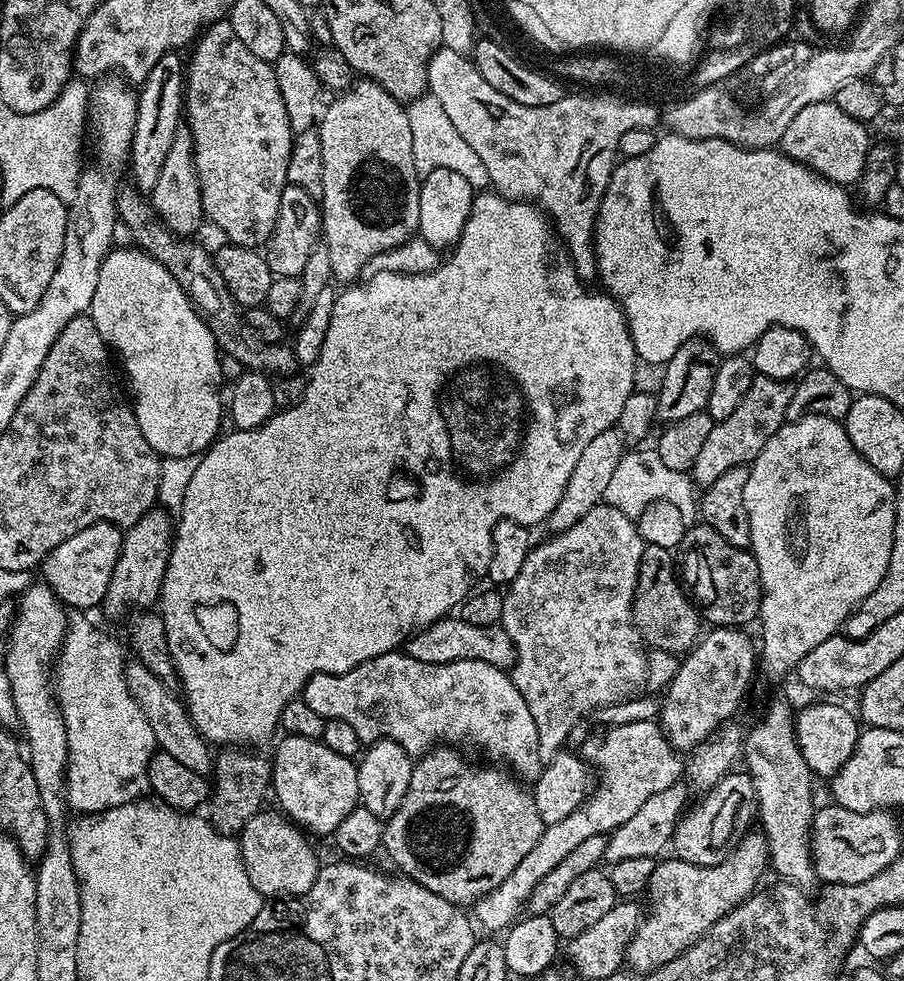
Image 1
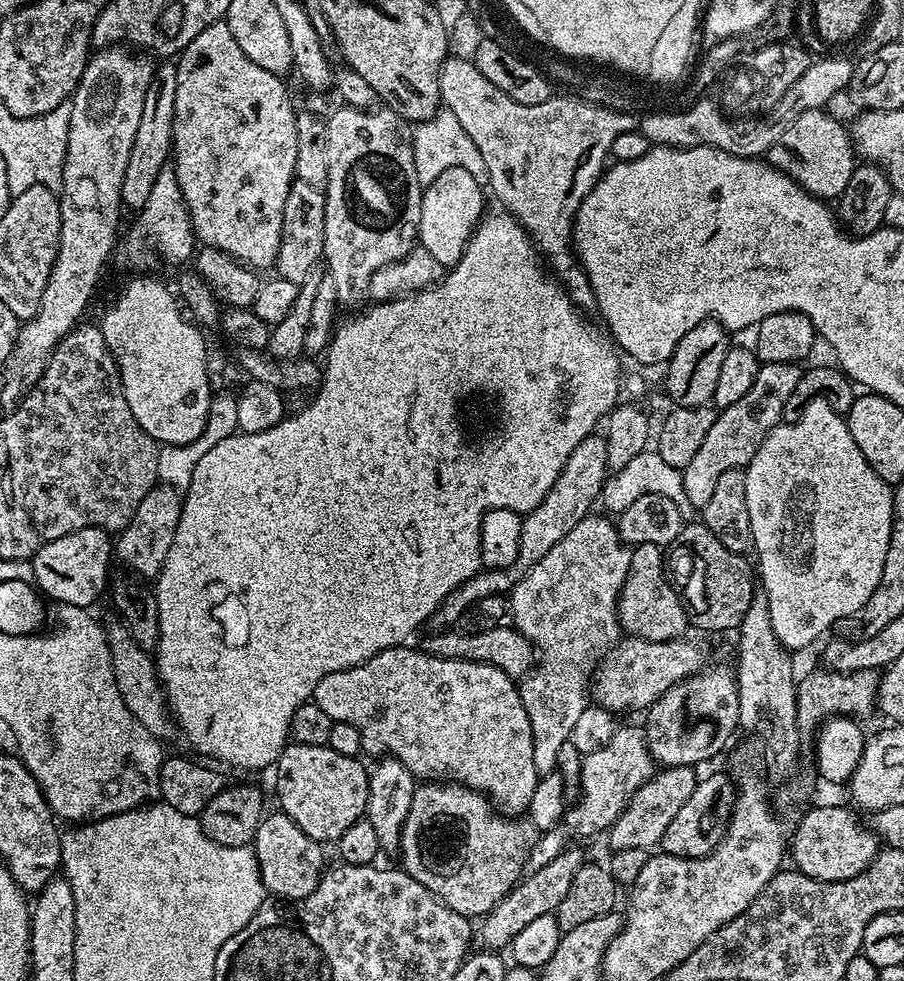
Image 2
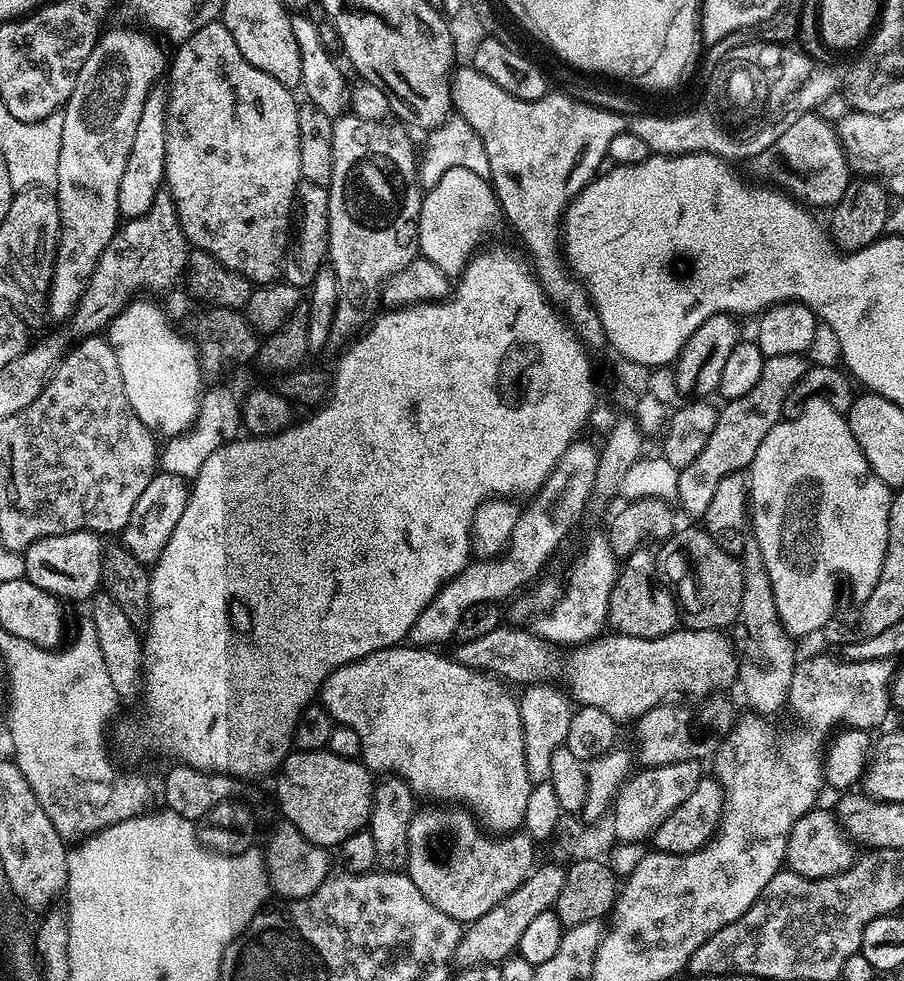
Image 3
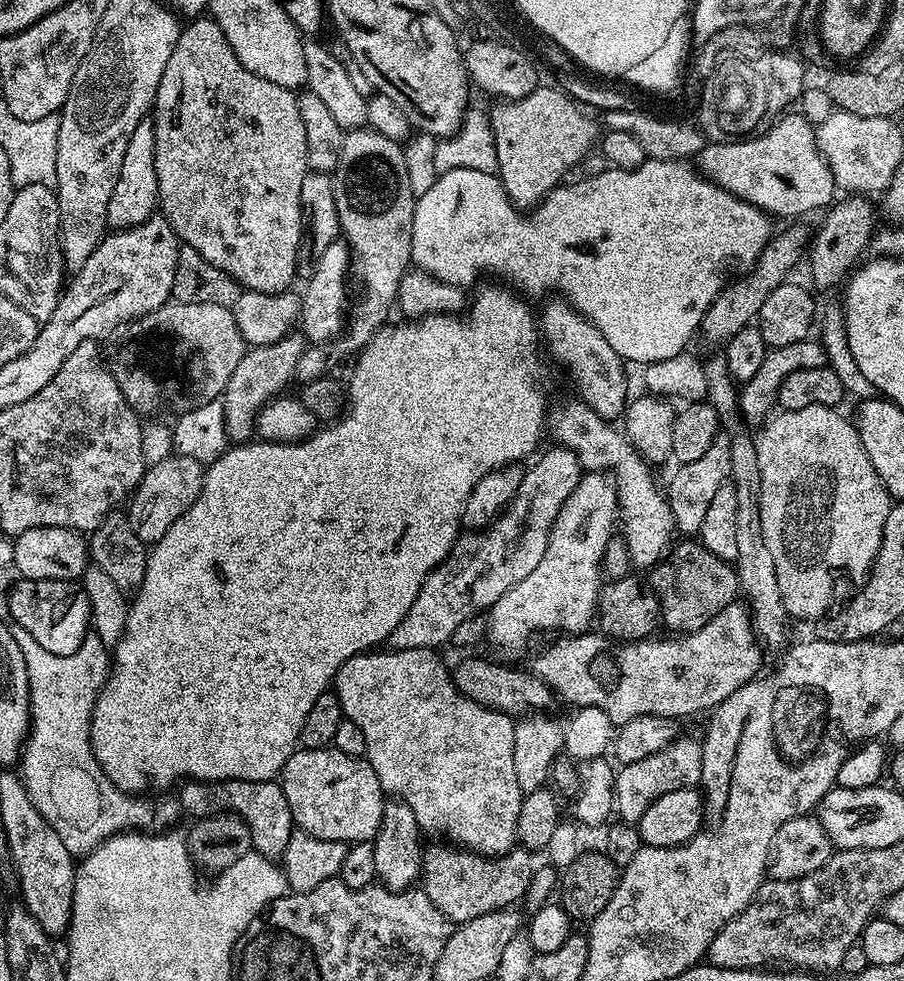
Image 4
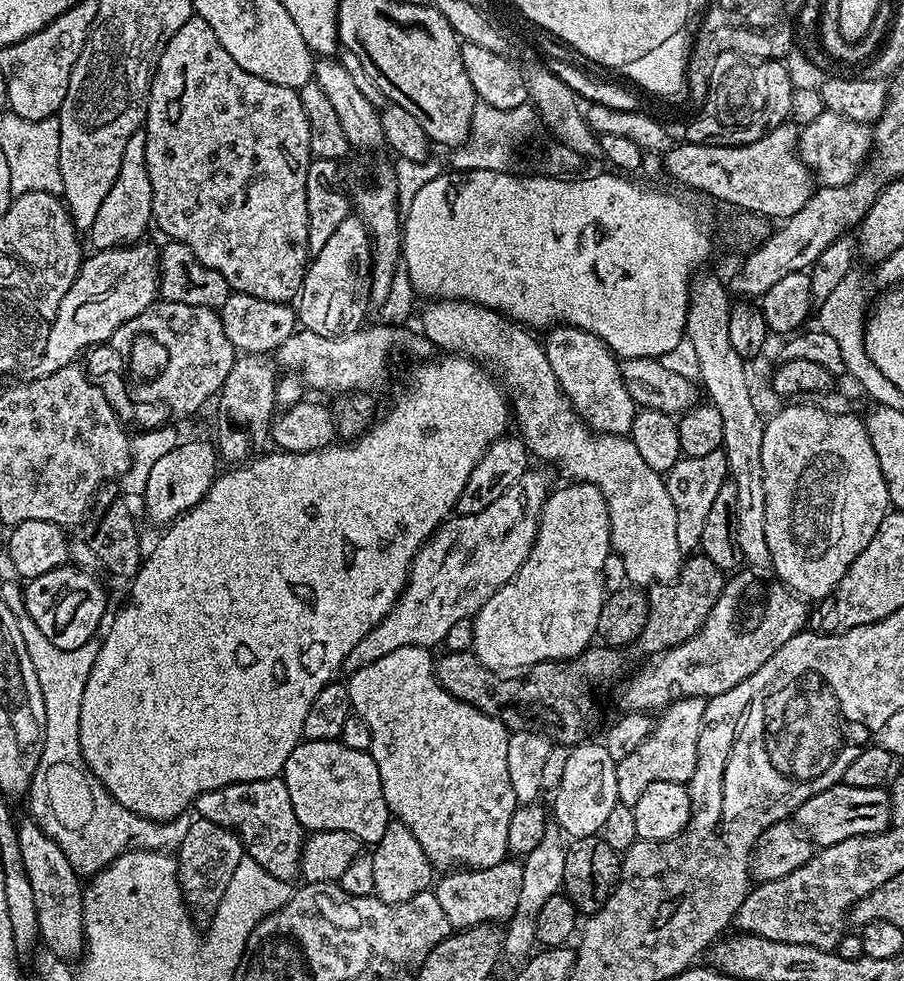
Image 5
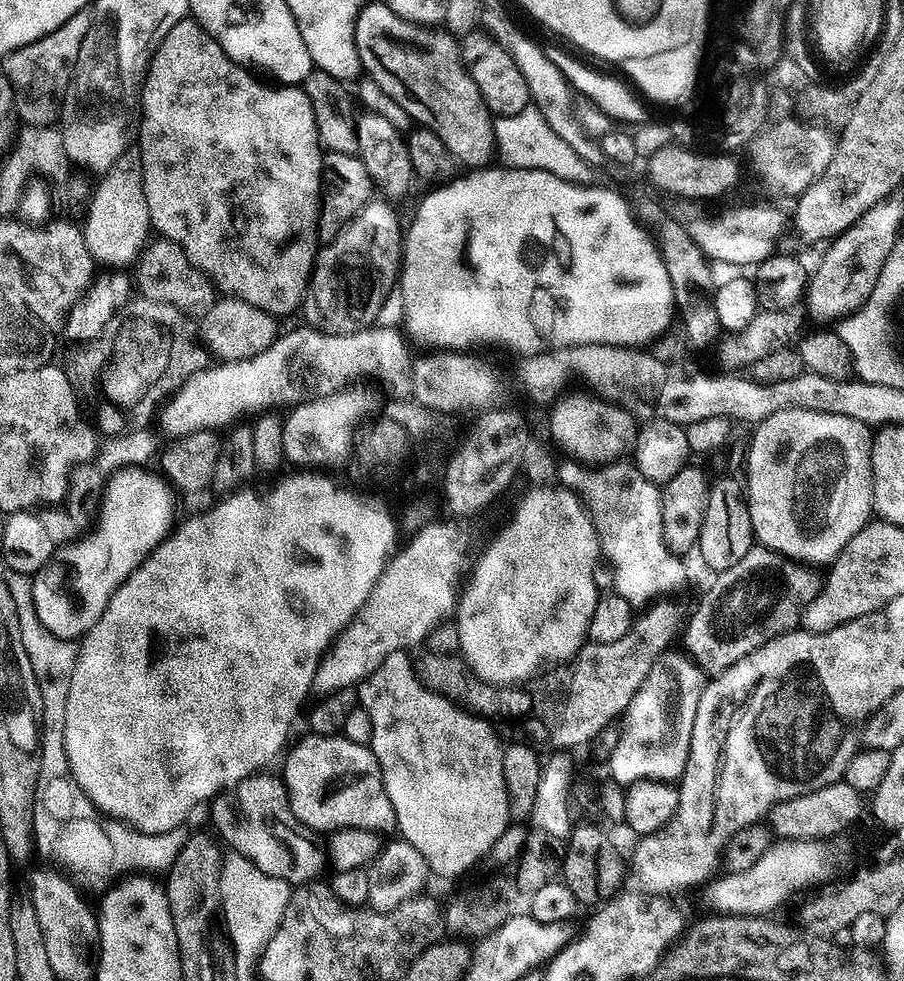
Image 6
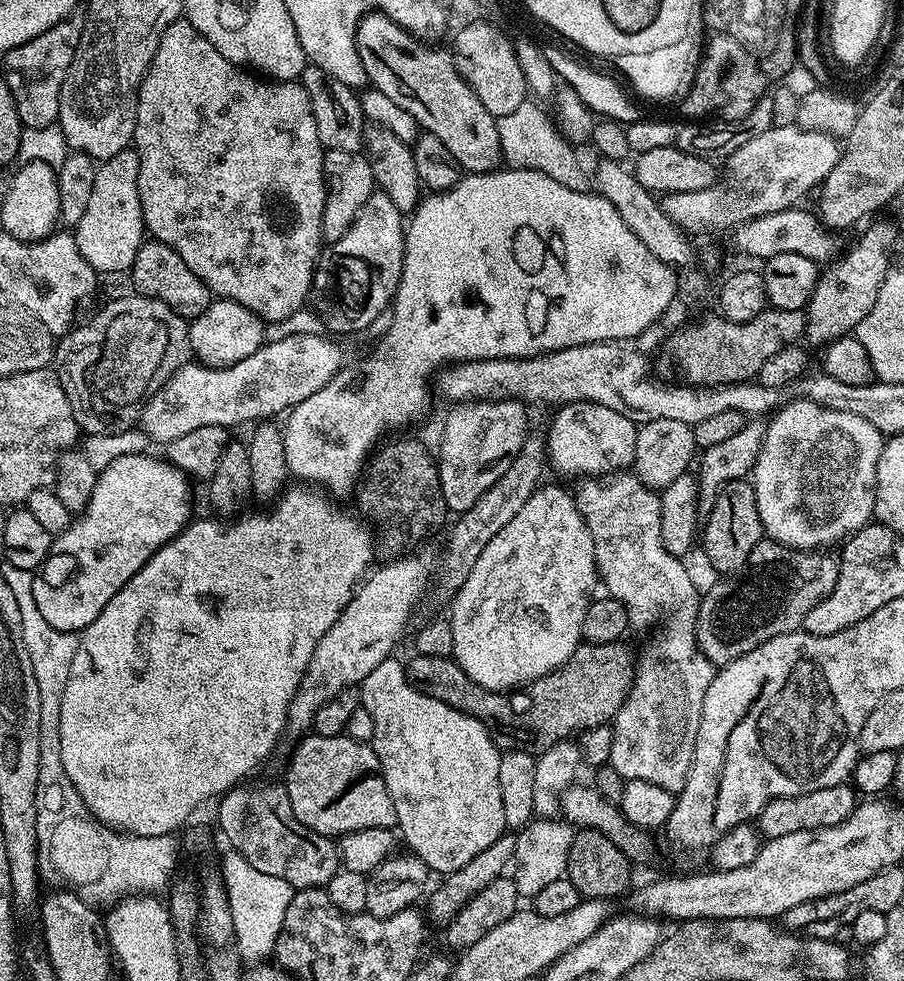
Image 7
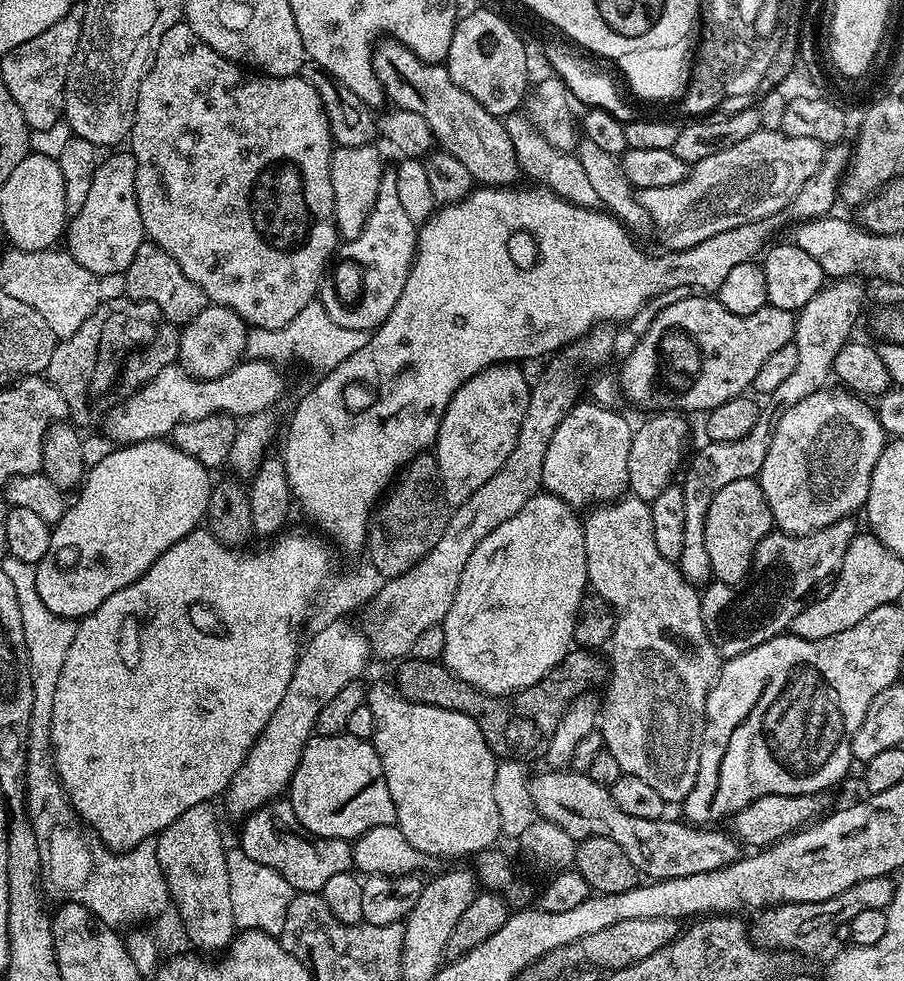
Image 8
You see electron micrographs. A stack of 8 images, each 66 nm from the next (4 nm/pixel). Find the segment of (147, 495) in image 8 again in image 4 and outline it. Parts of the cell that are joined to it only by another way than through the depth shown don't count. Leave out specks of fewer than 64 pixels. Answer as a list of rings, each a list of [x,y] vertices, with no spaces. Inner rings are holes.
[[[19,579],[8,598],[8,610],[17,627],[25,629],[44,650],[59,657],[74,654],[91,625],[90,602],[73,581]]]

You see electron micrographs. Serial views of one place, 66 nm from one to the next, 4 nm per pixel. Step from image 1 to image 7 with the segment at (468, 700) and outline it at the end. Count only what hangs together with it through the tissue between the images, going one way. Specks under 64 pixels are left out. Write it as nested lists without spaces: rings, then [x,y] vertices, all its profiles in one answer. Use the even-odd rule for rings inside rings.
[[[396,658],[383,660],[381,664],[374,666],[374,670],[370,670],[370,674],[366,674],[366,678],[358,687],[361,705],[369,712],[370,719],[374,721],[374,738],[370,747],[376,751],[376,757],[380,763],[380,772],[386,782],[386,790],[394,802],[396,828],[399,835],[401,832],[404,835],[405,842],[412,847],[409,848],[411,855],[418,857],[422,862],[426,862],[426,866],[433,873],[447,874],[454,870],[462,870],[462,866],[466,866],[466,862],[470,862],[470,858],[478,858],[478,854],[482,854],[482,850],[486,850],[486,846],[494,846],[494,842],[498,842],[498,838],[505,835],[508,828],[506,814],[502,811],[502,786],[498,786],[498,766],[502,755],[501,749],[497,748],[496,741],[488,733],[488,727],[482,722],[478,722],[478,718],[454,710],[450,706],[446,706],[446,702],[438,702],[438,698],[434,698],[430,694],[423,692],[422,689],[417,688],[408,679],[407,667],[403,663],[399,664]]]

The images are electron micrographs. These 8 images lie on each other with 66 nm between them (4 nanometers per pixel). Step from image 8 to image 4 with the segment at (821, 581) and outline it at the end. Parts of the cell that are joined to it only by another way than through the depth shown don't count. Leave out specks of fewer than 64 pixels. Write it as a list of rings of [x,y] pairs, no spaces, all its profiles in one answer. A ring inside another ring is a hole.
[[[733,602],[719,612],[706,626],[697,632],[676,634],[672,640],[649,638],[639,642],[628,642],[616,652],[616,657],[608,653],[609,641],[599,631],[589,630],[579,634],[564,634],[553,644],[548,644],[532,660],[530,671],[549,688],[557,697],[577,709],[597,707],[610,718],[612,725],[619,726],[634,718],[643,716],[692,716],[695,712],[707,713],[717,708],[734,690],[757,675],[760,666],[760,648],[758,637],[752,630],[752,617],[745,605]]]

